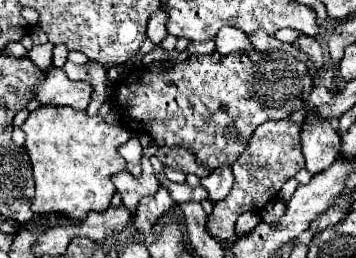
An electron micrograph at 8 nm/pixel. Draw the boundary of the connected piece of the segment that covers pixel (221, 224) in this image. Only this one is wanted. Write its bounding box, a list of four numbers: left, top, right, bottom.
[208,121,304,241]

